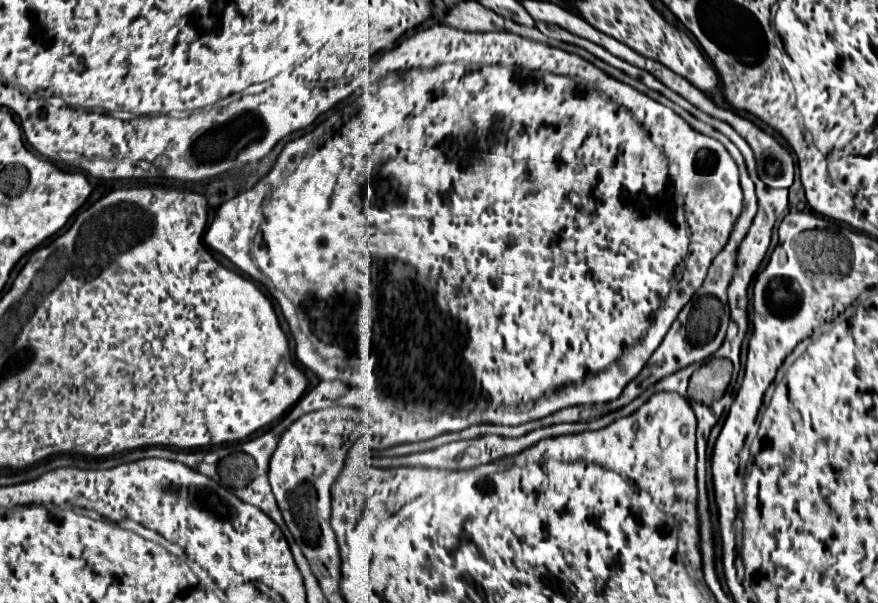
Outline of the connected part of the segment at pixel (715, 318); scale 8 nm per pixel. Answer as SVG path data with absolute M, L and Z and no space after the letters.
M738 161L738 169L740 169L740 183L742 183L742 191L744 191L744 211L740 215L740 219L734 225L732 237L728 241L728 245L724 247L724 251L714 259L714 263L710 265L708 277L704 281L704 285L700 287L700 291L696 293L696 297L680 311L680 317L672 323L670 331L666 333L664 341L660 343L660 349L656 349L656 353L652 355L652 361L648 361L648 365L644 365L644 373L640 373L640 377L636 377L636 397L650 387L652 383L660 381L662 377L668 377L672 373L676 373L678 369L690 365L690 363L700 363L706 357L710 357L724 341L726 335L726 325L730 319L730 309L728 309L728 295L726 289L734 277L734 269L736 269L736 251L738 245L742 243L742 239L746 237L752 219L756 215L756 193L754 193L754 183L748 177L746 165L742 161Z

